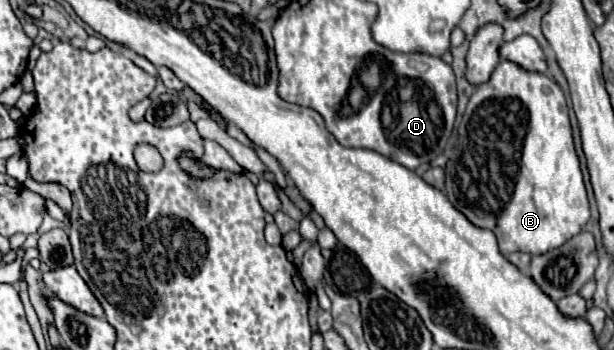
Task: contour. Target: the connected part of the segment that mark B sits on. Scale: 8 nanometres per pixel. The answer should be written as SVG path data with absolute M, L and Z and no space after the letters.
M490 22L480 26L470 40L466 78L468 82L480 86L466 106L462 124L458 128L458 146L446 164L446 196L470 222L496 234L502 254L518 250L528 254L544 254L582 232L590 220L588 196L580 172L580 160L574 150L564 92L546 74L528 72L510 60L500 60L498 50L504 42L502 34L504 28L496 22Z

